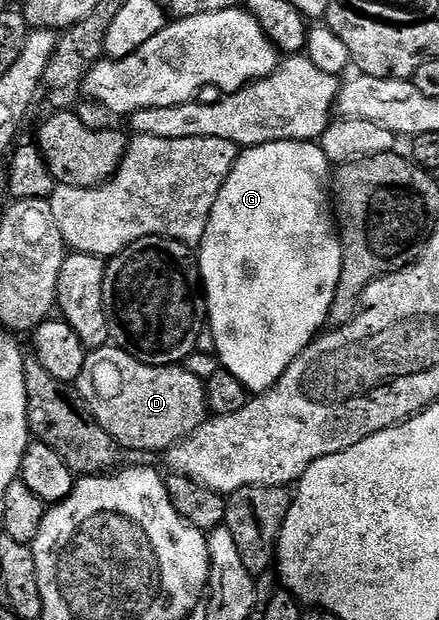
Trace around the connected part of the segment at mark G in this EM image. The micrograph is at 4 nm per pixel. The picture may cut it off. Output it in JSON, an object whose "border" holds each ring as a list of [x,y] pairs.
{"border":[[[281,140],[271,144],[257,144],[254,148],[245,149],[239,155],[233,170],[230,171],[229,178],[224,182],[224,186],[218,191],[218,197],[214,200],[202,235],[202,243],[196,248],[198,268],[202,271],[202,284],[206,287],[206,312],[210,315],[210,336],[214,339],[214,348],[218,351],[219,362],[222,363],[219,365],[236,377],[246,388],[247,393],[261,394],[273,388],[276,381],[284,374],[284,370],[288,370],[292,361],[323,331],[322,323],[325,322],[326,315],[334,304],[334,295],[338,292],[338,283],[342,280],[344,265],[342,241],[336,231],[331,209],[328,207],[328,177],[331,172],[332,165],[317,143],[304,140]]]}

